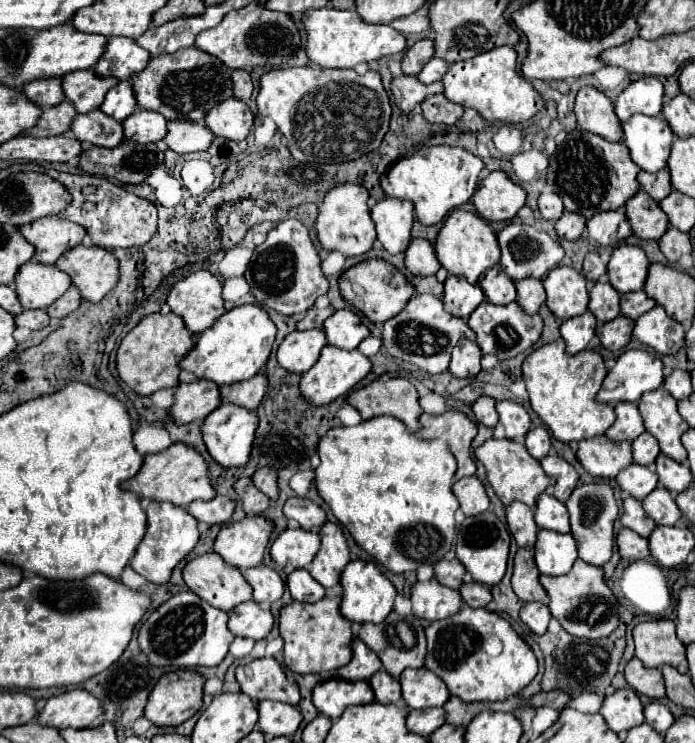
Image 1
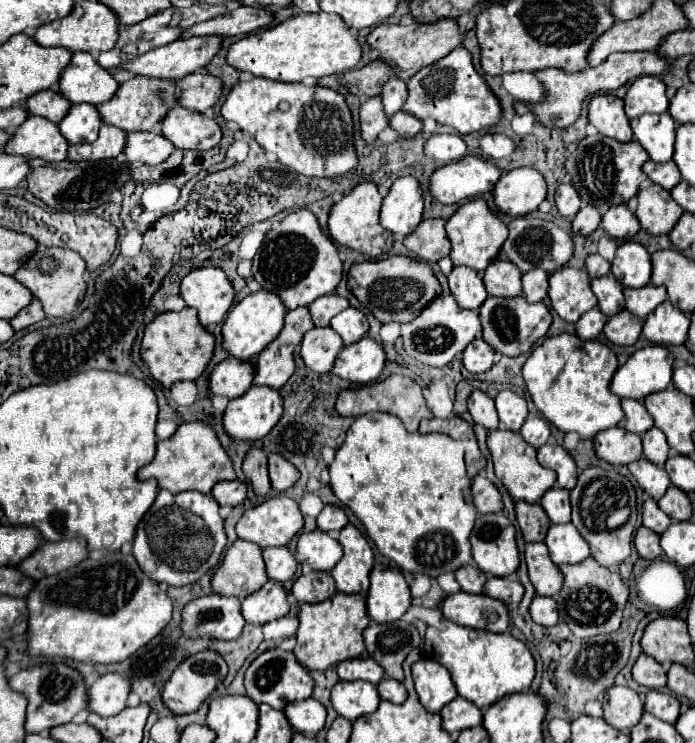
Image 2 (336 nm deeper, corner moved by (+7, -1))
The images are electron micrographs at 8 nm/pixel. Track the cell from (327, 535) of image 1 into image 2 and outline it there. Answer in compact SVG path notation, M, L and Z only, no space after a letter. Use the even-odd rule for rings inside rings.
M352 524L340 530L338 542L342 544L342 558L332 568L332 578L336 582L336 590L344 594L362 594L368 592L368 572L374 566L374 554L366 538Z

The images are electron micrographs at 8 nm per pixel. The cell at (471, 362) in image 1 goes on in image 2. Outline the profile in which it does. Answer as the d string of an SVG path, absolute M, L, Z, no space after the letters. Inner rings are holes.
M476 338L466 346L462 354L462 364L468 372L480 374L480 372L490 370L492 358L494 358L494 350L482 338Z

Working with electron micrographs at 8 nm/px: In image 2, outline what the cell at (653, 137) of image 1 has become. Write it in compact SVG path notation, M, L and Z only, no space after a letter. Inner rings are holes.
M668 112L644 114L640 118L634 118L630 126L652 162L668 162L672 158L676 122Z

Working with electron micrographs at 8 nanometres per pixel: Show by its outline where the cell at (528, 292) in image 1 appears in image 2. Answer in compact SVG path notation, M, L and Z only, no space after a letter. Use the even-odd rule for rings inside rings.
M544 270L522 274L522 292L528 302L540 302L548 292L548 274L544 274Z

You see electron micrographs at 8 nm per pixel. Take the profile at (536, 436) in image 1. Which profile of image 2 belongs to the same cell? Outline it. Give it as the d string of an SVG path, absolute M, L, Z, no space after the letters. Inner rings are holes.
M528 418L528 420L524 422L520 434L522 434L522 438L524 438L530 446L540 448L540 446L544 446L544 444L548 442L548 438L550 438L550 426L548 426L548 422L546 422L544 418Z

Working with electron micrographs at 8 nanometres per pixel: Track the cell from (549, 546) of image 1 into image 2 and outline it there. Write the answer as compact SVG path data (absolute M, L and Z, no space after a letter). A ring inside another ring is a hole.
M552 524L544 538L544 544L548 546L550 560L554 564L578 564L590 556L588 544L572 524Z

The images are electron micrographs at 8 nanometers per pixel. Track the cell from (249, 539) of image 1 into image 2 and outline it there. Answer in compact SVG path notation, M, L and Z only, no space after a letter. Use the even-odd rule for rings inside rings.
M278 494L246 510L236 524L236 534L240 540L254 542L264 550L270 546L286 546L302 524L304 518L298 504L292 498ZM258 538L278 538L278 542L256 542Z

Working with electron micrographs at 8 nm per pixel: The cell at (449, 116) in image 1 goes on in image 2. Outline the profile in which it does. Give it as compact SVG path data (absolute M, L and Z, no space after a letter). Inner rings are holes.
M400 110L390 118L390 126L398 132L400 138L414 138L422 130L422 120Z

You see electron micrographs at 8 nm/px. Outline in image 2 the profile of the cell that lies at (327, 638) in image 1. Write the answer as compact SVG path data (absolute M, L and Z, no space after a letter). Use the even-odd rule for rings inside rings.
M340 594L318 604L302 604L298 610L298 632L294 656L308 670L326 670L348 658L366 658L368 652L362 642L362 630L368 626L368 614L364 610L364 596Z

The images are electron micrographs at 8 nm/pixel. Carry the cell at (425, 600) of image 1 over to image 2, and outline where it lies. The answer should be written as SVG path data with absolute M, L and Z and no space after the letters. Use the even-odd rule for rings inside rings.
M456 592L446 596L438 604L438 608L446 620L466 628L478 628L488 632L506 632L510 628L508 606L484 594Z

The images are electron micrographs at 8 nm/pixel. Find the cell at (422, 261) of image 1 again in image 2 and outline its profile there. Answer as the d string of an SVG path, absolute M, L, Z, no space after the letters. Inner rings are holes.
M422 220L408 238L404 246L424 262L438 262L450 252L450 242L444 232L444 220Z

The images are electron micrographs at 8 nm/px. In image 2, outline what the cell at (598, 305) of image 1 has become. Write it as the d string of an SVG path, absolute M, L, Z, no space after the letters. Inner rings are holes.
M612 274L596 278L590 284L592 284L592 292L598 298L598 308L604 316L610 318L610 316L614 316L616 312L622 310L622 304L624 304L622 284Z

